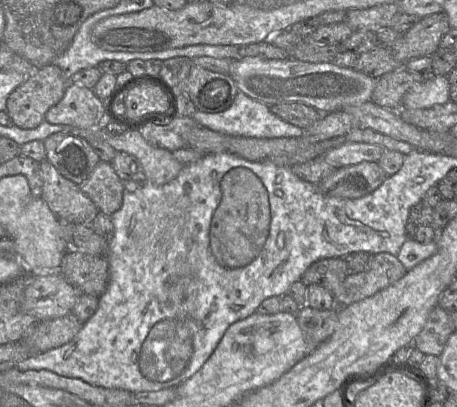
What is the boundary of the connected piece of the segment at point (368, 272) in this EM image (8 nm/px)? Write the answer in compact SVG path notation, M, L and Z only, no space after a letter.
M382 252L371 255L369 267L356 274L348 274L337 293L338 306L347 306L372 296L401 279L407 272L398 257Z

